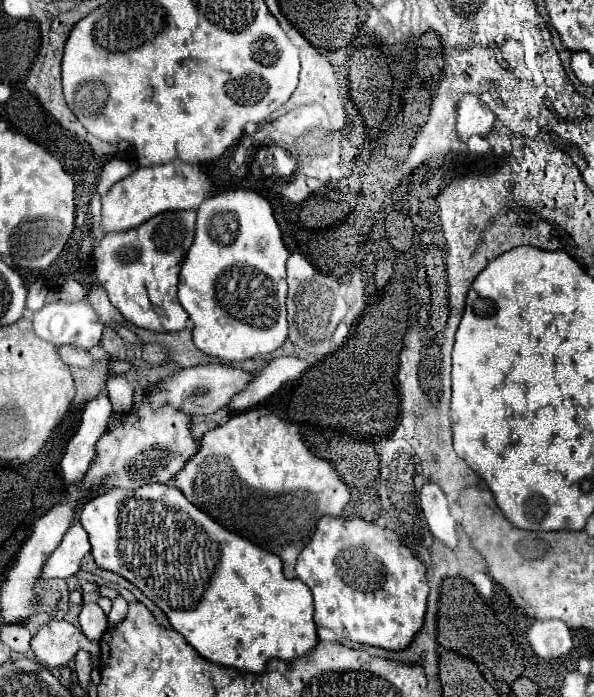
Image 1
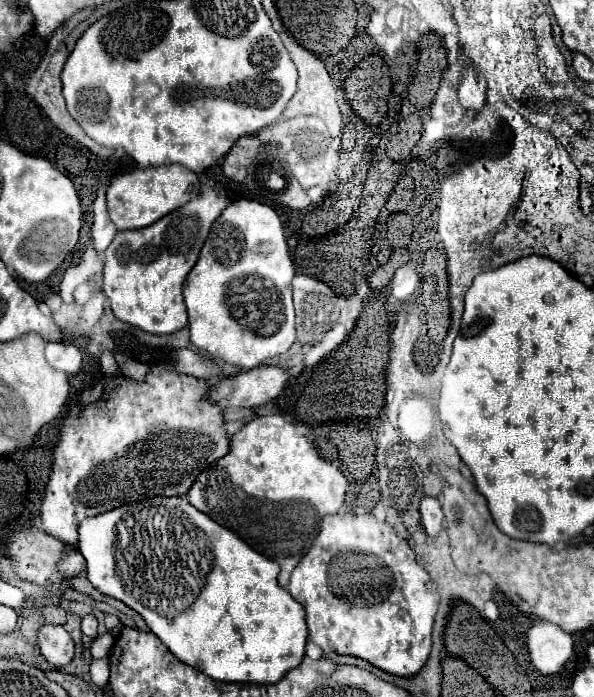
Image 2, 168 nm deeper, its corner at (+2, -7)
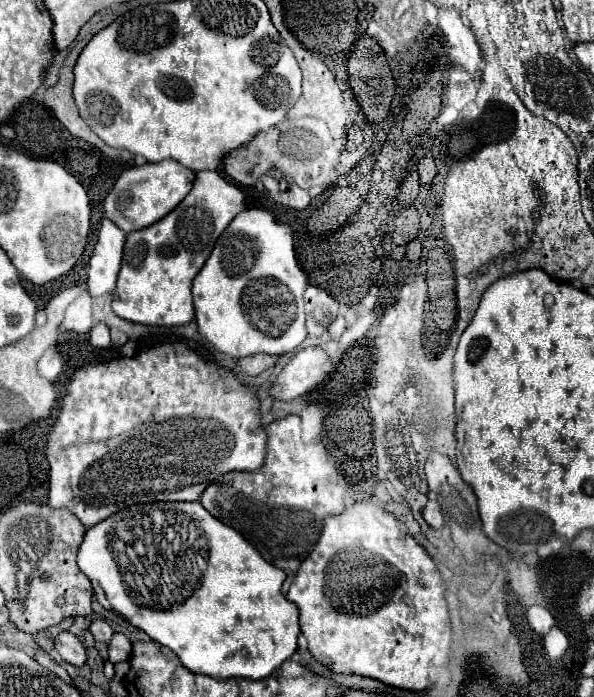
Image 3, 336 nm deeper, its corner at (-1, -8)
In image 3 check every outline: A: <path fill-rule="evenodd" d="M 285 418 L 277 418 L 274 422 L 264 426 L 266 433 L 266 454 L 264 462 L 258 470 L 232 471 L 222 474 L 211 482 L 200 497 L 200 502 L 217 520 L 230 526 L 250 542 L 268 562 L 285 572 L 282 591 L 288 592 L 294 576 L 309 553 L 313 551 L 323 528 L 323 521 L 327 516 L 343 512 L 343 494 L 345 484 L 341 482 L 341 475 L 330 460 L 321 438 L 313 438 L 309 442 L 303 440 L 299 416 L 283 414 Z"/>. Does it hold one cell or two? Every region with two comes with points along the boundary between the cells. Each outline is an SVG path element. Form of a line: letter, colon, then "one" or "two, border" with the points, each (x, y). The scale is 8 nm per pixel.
A: one

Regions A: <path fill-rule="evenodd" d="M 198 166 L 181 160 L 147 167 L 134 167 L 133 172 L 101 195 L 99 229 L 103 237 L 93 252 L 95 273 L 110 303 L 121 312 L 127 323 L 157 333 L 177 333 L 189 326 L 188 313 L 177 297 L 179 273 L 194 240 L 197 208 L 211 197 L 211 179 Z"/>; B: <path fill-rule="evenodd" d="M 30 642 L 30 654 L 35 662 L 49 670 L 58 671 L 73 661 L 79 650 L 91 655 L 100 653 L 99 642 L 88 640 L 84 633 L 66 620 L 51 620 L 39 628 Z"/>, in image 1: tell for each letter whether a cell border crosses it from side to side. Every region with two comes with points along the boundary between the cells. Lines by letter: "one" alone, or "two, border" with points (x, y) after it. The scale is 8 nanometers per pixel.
A: two, border (196, 209), (169, 210), (157, 213), (133, 228), (124, 231), (111, 231), (103, 235)
B: one

